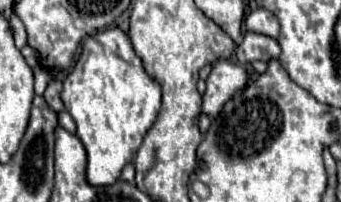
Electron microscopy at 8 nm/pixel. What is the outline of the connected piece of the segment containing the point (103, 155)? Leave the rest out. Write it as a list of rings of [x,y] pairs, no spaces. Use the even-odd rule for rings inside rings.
[[[112,27],[86,37],[74,69],[64,79],[62,101],[76,121],[76,133],[88,153],[88,183],[112,185],[120,177],[122,167],[134,159],[146,131],[156,121],[160,85],[144,69],[128,33]]]

